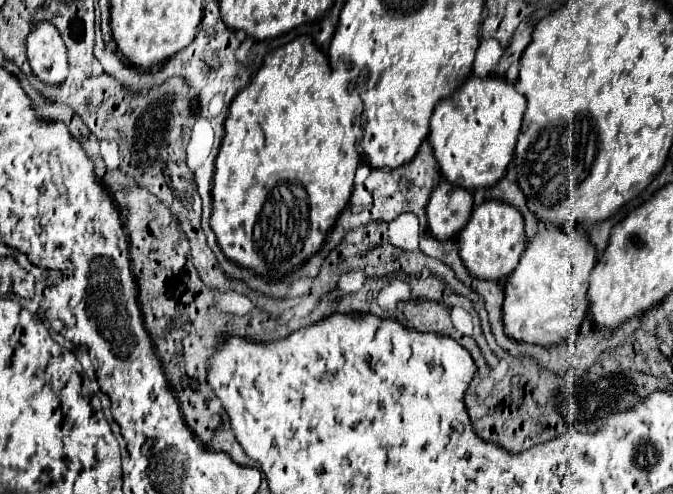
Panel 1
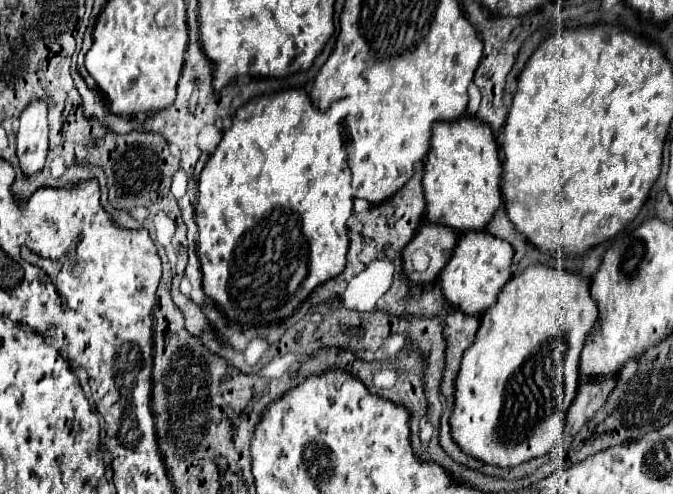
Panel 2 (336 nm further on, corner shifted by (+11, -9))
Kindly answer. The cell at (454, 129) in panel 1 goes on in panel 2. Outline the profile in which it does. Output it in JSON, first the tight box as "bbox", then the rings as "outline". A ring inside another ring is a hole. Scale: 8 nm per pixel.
{"bbox":[422,117,502,233],"outline":[[[462,117],[456,123],[436,123],[422,177],[426,219],[460,233],[484,231],[502,203],[500,175],[502,163],[488,125],[474,117]]]}

